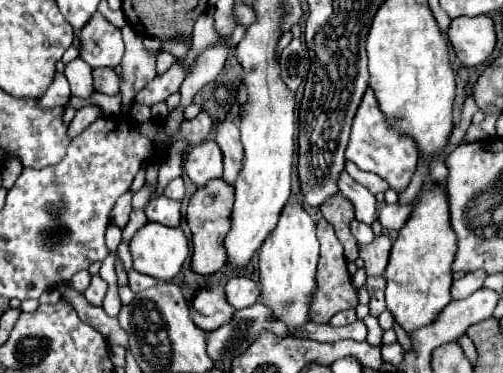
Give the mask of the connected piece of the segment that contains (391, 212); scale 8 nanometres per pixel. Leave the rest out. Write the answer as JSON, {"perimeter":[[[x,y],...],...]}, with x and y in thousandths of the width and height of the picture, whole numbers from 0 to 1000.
{"perimeter":[[[791,542],[785,547],[765,547],[753,574],[753,592],[761,601],[765,617],[781,611],[781,617],[793,617],[805,595],[809,595],[827,542],[795,550]]]}

